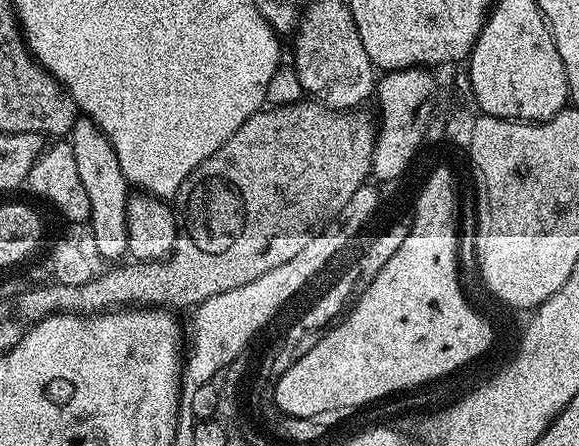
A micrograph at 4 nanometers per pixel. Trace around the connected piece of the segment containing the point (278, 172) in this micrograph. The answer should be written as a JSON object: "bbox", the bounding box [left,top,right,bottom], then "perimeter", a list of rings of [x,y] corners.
{"bbox":[16,98,374,322],"perimeter":[[[302,98],[296,104],[262,107],[179,186],[175,197],[177,237],[172,256],[163,260],[122,263],[110,267],[85,285],[49,282],[46,288],[34,286],[20,294],[16,301],[18,310],[29,322],[42,320],[57,312],[96,314],[121,310],[126,306],[189,310],[213,295],[244,287],[259,279],[261,274],[273,270],[279,262],[286,261],[286,257],[302,249],[311,240],[309,228],[311,232],[311,226],[316,225],[324,211],[335,200],[345,201],[357,188],[362,173],[369,165],[372,139],[369,126],[374,121],[372,115],[363,111],[338,111],[309,98]]]}

